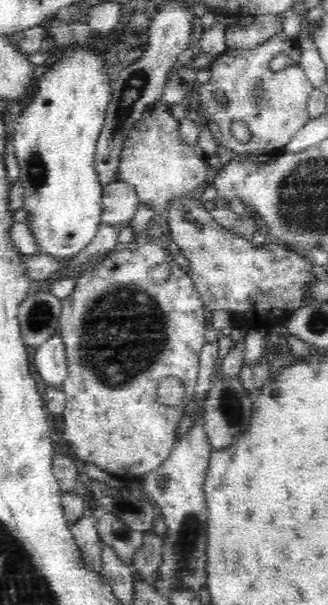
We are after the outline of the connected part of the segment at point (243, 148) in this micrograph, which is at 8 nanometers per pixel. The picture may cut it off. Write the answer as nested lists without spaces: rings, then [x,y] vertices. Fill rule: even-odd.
[[[278,33],[263,42],[259,42],[255,48],[231,48],[225,49],[223,53],[215,57],[208,67],[210,78],[207,82],[201,82],[195,97],[201,101],[208,114],[215,119],[222,134],[222,144],[228,157],[247,160],[255,156],[269,154],[273,150],[283,148],[293,135],[307,120],[308,98],[311,92],[311,82],[305,75],[303,67],[299,65],[301,50],[296,39],[287,38],[286,34]],[[285,55],[293,60],[293,64],[279,72],[272,72],[269,62],[277,56]],[[253,88],[266,88],[268,90],[268,104],[259,107],[249,97]],[[224,91],[228,103],[226,107],[219,107],[213,92]],[[241,120],[247,124],[251,138],[248,142],[237,140],[231,133],[231,124]]]

